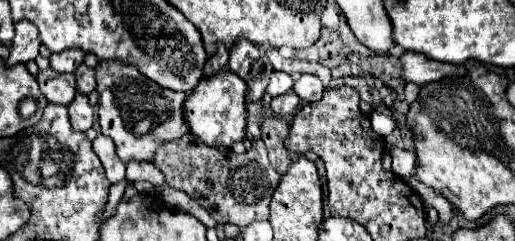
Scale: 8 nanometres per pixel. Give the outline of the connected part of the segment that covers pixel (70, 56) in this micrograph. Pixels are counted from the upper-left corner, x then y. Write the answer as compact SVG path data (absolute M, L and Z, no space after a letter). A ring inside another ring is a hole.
M72 49L72 51L62 51L62 53L54 53L50 57L50 67L58 73L74 73L76 67L84 61L84 51L80 49Z

